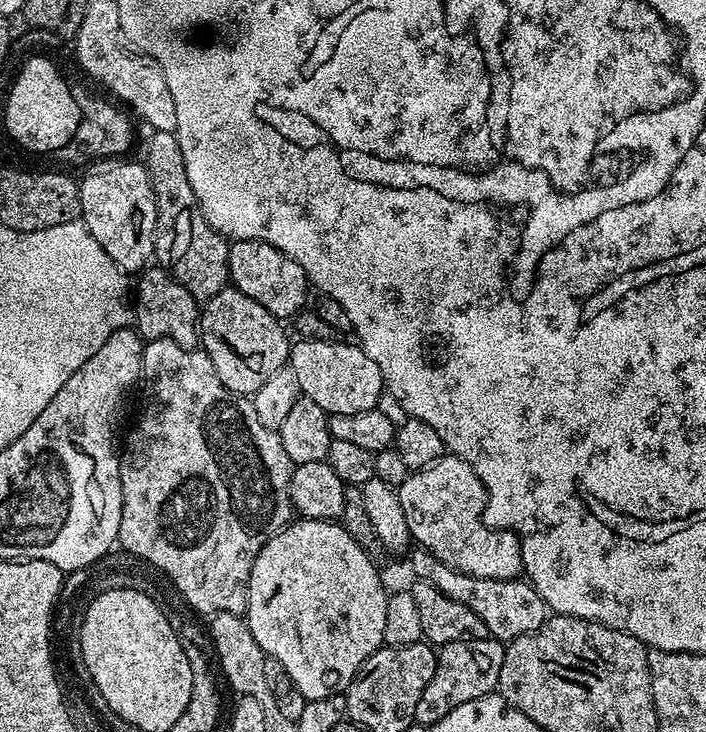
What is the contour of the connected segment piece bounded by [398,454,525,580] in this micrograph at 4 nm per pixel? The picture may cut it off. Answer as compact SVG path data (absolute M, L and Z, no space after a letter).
M445 454L417 472L409 472L398 488L411 539L446 566L474 578L514 580L525 571L520 537L511 530L495 532L484 525L486 487L480 475L460 456Z

